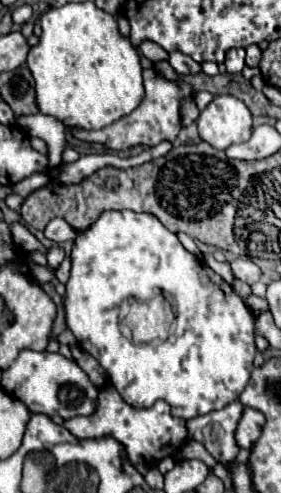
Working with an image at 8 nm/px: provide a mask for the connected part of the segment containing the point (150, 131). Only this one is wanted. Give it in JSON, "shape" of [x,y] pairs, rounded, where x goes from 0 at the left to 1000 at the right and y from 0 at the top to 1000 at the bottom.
{"shape":[[[509,142],[509,162],[516,162],[516,199],[495,211],[488,223],[473,223],[459,235],[438,235],[431,243],[416,243],[409,252],[388,252],[381,260],[359,264],[288,264],[288,260],[260,260],[260,276],[302,288],[352,288],[352,292],[381,292],[381,300],[395,304],[459,304],[488,292],[502,296],[552,296],[580,284],[623,284],[637,264],[644,264],[644,239],[637,239],[637,215],[644,203],[680,195],[680,174],[665,166],[616,166],[580,158],[566,146],[552,142]]]}

